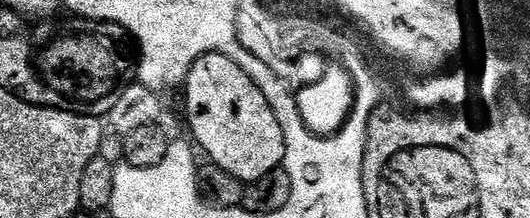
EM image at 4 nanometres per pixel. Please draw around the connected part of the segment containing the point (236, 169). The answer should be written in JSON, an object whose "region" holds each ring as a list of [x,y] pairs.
{"region":[[[207,54],[198,59],[186,75],[188,87],[184,102],[188,105],[188,126],[196,137],[195,145],[208,153],[211,165],[230,172],[242,183],[262,180],[266,172],[281,169],[286,156],[286,140],[274,108],[234,60],[221,54]]]}

